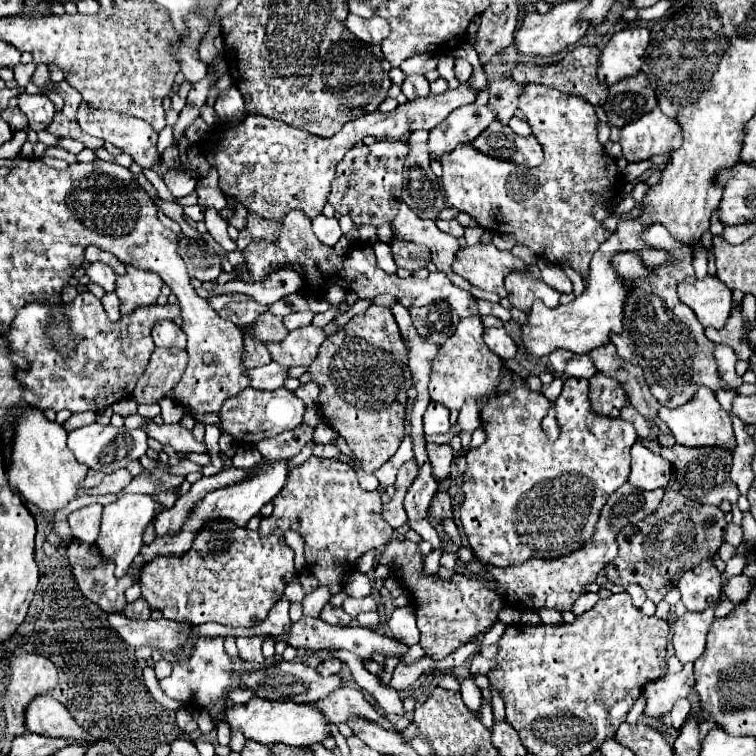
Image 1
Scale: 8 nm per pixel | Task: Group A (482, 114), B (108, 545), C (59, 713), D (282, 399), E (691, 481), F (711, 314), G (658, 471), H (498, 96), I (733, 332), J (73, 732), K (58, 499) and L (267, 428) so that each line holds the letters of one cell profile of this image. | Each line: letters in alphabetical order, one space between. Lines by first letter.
A
B
C J
D L
E
F
G
H
I
K

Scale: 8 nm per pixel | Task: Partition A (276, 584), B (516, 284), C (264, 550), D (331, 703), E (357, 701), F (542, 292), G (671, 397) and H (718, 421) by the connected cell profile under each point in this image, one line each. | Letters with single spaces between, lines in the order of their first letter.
A C
B F
D E
G
H

